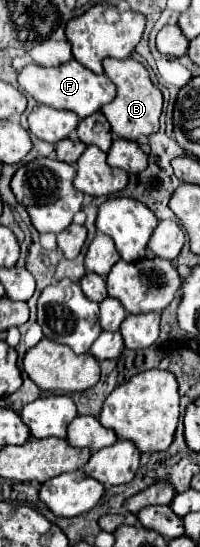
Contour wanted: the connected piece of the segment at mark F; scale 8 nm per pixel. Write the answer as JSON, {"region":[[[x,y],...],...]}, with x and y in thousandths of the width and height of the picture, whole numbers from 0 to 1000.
{"region":[[[370,108],[290,122],[130,119],[90,137],[90,152],[110,166],[160,174],[190,188],[270,196],[270,199],[370,203],[400,218],[460,210],[470,203],[500,203],[510,192],[550,188],[580,177],[580,155],[530,137],[480,137]]]}

